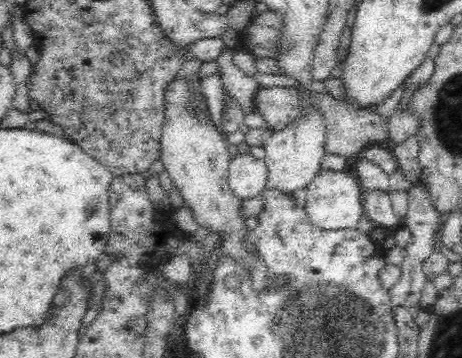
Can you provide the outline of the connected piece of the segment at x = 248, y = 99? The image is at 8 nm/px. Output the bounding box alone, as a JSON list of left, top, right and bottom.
[214,48,259,115]

